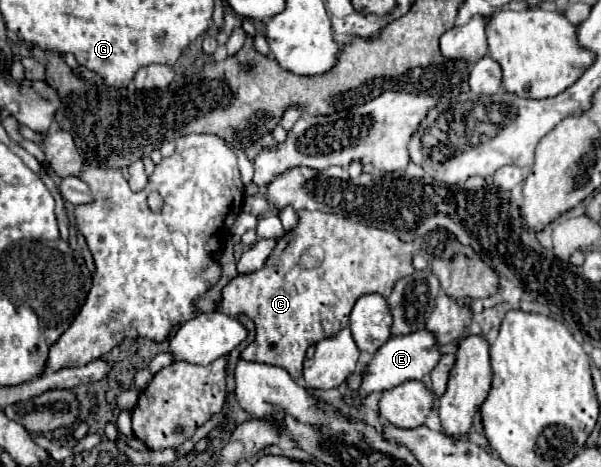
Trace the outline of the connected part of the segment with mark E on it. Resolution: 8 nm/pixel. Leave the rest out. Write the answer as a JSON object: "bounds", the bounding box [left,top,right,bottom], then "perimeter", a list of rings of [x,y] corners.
{"bounds":[359,330,441,398],"perimeter":[[[419,330],[419,332],[407,334],[407,336],[393,336],[393,338],[389,338],[389,342],[385,342],[373,354],[373,358],[363,368],[359,396],[365,398],[371,392],[383,392],[383,390],[389,390],[393,386],[399,386],[407,380],[421,380],[423,374],[429,374],[435,368],[439,356],[441,354],[439,354],[439,346],[435,342],[435,336],[427,330]]]}

